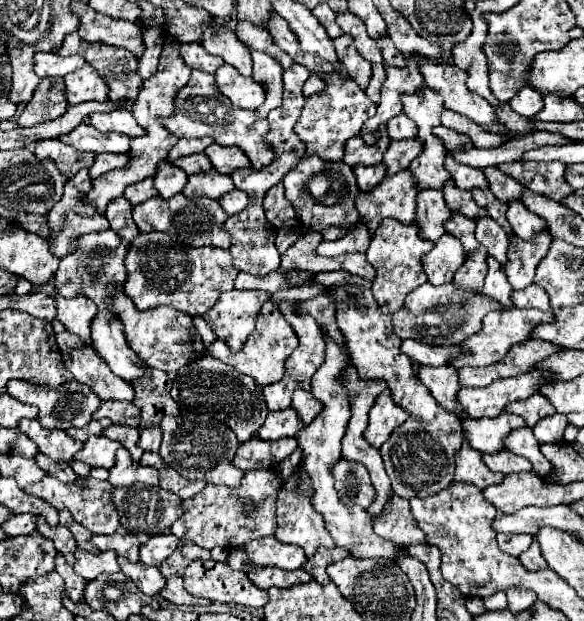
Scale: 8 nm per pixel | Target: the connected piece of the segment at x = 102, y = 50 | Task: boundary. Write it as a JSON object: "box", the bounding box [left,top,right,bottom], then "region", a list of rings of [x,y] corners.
{"box":[56,33,144,111],"region":[[[76,33],[66,35],[62,47],[56,53],[58,55],[80,55],[80,57],[84,57],[84,61],[98,71],[98,75],[104,79],[104,83],[108,83],[108,89],[110,89],[108,101],[122,103],[122,109],[132,111],[136,95],[138,95],[138,91],[142,89],[142,83],[144,83],[142,77],[138,75],[136,55],[132,55],[130,51],[120,49],[120,47],[110,47],[110,45],[104,45],[104,43],[88,43],[84,39],[80,39],[80,35],[76,35]]]}

